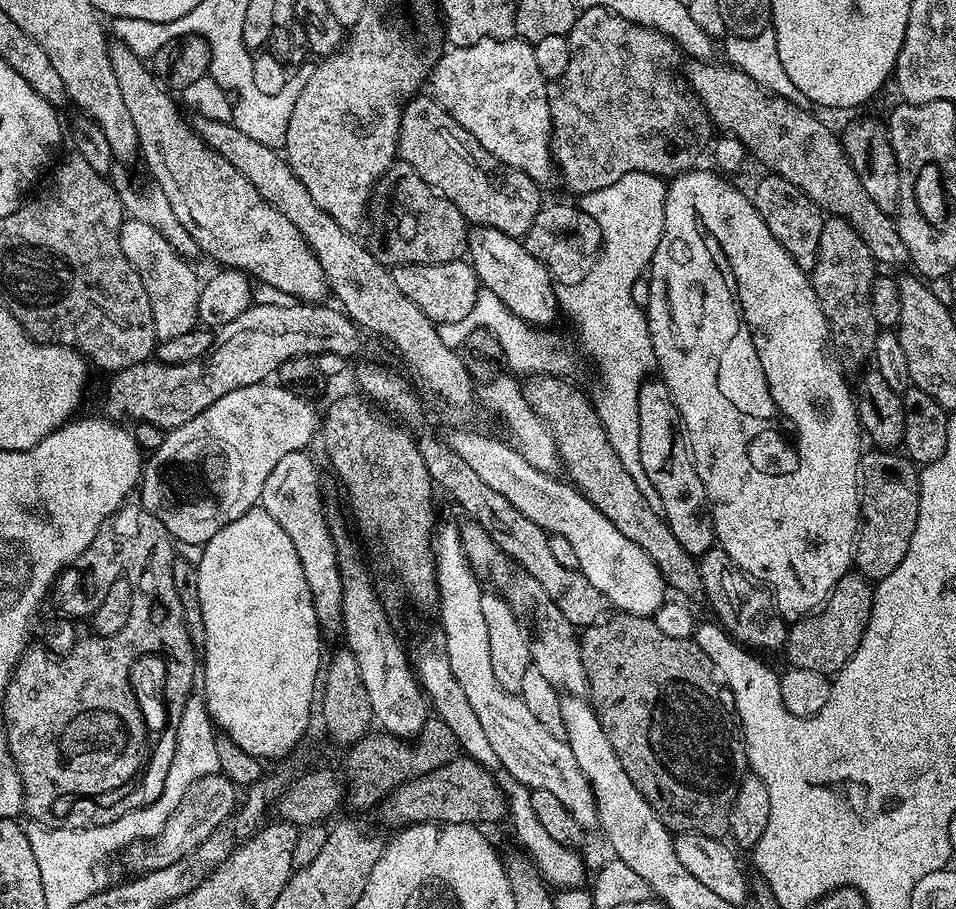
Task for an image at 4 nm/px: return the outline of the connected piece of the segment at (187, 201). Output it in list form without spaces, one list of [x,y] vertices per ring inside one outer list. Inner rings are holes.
[[[119,42],[109,43],[108,57],[110,58],[110,66],[114,66],[114,78],[118,78],[118,87],[122,90],[122,102],[126,102],[126,114],[130,114],[130,122],[134,122],[134,130],[138,134],[138,142],[140,143],[139,155],[141,157],[144,156],[144,164],[146,167],[148,167],[149,174],[152,175],[151,183],[155,185],[155,187],[159,188],[162,194],[166,194],[166,202],[170,202],[170,210],[174,210],[174,214],[178,218],[178,222],[182,222],[182,226],[186,226],[186,231],[189,232],[190,238],[194,238],[194,242],[197,244],[197,246],[199,246],[201,253],[203,253],[205,257],[208,255],[210,259],[217,260],[217,262],[220,263],[217,265],[223,266],[224,268],[235,268],[236,271],[245,273],[249,277],[255,278],[257,281],[259,281],[258,279],[260,279],[262,283],[269,284],[269,286],[272,287],[274,291],[281,292],[281,294],[284,295],[281,297],[291,298],[293,301],[296,302],[323,301],[325,299],[324,295],[327,297],[329,295],[330,289],[328,287],[328,283],[326,282],[326,278],[322,274],[322,266],[318,266],[318,258],[313,254],[312,251],[310,251],[310,249],[308,248],[308,243],[302,238],[302,234],[298,234],[298,230],[294,228],[294,222],[290,222],[290,218],[282,218],[282,214],[278,214],[278,210],[274,210],[274,206],[270,206],[267,202],[264,201],[264,199],[262,198],[262,194],[258,194],[258,190],[256,189],[256,187],[253,186],[252,183],[247,180],[245,176],[243,176],[242,174],[238,174],[238,170],[234,170],[234,166],[230,166],[230,162],[226,162],[226,158],[222,158],[222,154],[218,154],[216,151],[214,151],[213,148],[211,148],[211,146],[209,146],[209,144],[207,144],[207,142],[205,142],[203,138],[198,135],[195,130],[195,127],[193,127],[193,125],[189,123],[189,121],[188,124],[186,121],[184,121],[184,116],[182,113],[180,113],[181,105],[178,103],[178,100],[178,105],[176,105],[176,100],[174,97],[172,97],[175,95],[173,95],[173,93],[169,91],[167,87],[165,87],[165,85],[161,84],[160,81],[156,79],[151,67],[149,67],[149,65],[145,63],[141,56],[139,56],[138,54],[134,54],[134,50],[130,50],[130,46],[126,46],[125,44]]]

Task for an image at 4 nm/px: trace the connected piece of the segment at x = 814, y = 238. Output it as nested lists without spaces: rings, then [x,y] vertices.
[[[768,174],[756,186],[752,201],[759,216],[766,222],[767,229],[774,234],[781,246],[794,258],[799,268],[811,270],[816,264],[819,252],[819,239],[825,217],[816,204],[802,192],[798,186],[792,185],[786,178]]]

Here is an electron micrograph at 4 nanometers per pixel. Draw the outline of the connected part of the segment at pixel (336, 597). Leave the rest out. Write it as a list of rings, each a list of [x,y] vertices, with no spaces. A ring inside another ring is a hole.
[[[307,451],[286,454],[286,458],[282,458],[282,462],[278,462],[278,466],[274,466],[274,470],[270,470],[270,478],[266,478],[266,486],[262,486],[259,507],[264,508],[266,514],[270,514],[270,518],[274,518],[274,522],[278,522],[278,526],[282,526],[282,530],[286,530],[286,534],[290,534],[290,542],[294,542],[294,550],[298,550],[298,562],[302,562],[302,570],[306,574],[306,586],[310,586],[310,594],[312,595],[312,601],[314,602],[314,610],[316,611],[316,617],[318,618],[321,629],[323,629],[325,633],[339,633],[342,628],[342,578],[340,577],[340,563],[336,557],[336,547],[332,541],[332,535],[328,529],[329,519],[326,515],[324,516],[324,502],[320,498],[320,474],[308,455],[309,453]]]

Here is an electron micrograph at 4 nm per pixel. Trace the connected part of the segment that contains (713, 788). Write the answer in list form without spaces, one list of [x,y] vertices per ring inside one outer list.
[[[626,612],[613,615],[588,625],[579,633],[578,639],[582,666],[586,670],[588,679],[587,699],[592,705],[593,711],[596,712],[596,717],[606,738],[610,738],[610,746],[614,750],[614,754],[618,754],[618,762],[622,762],[622,770],[626,770],[626,774],[630,776],[630,782],[634,782],[634,786],[638,788],[638,794],[642,794],[642,798],[646,798],[646,802],[658,814],[660,821],[673,833],[701,832],[704,836],[727,837],[730,810],[736,797],[736,787],[740,785],[740,777],[745,775],[748,768],[748,754],[744,750],[741,737],[738,735],[733,721],[730,716],[730,721],[728,721],[728,716],[724,713],[724,704],[720,701],[721,685],[718,683],[718,676],[712,667],[710,658],[706,658],[704,651],[696,645],[695,639],[683,640],[682,638],[670,638],[670,634],[662,634],[662,630],[658,630],[655,619],[647,616],[632,616]]]

